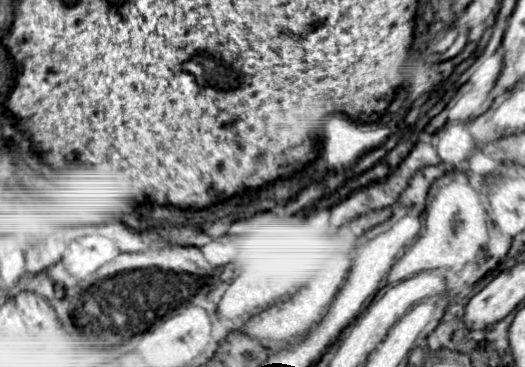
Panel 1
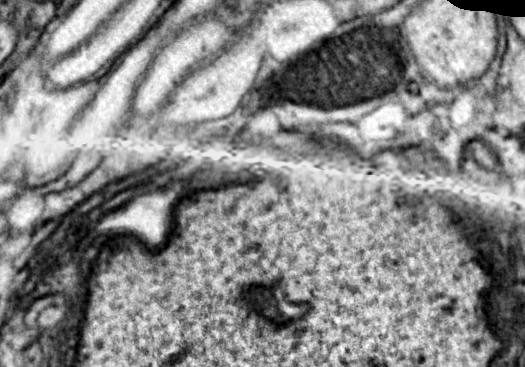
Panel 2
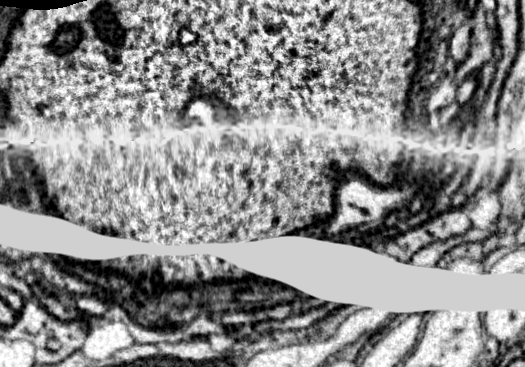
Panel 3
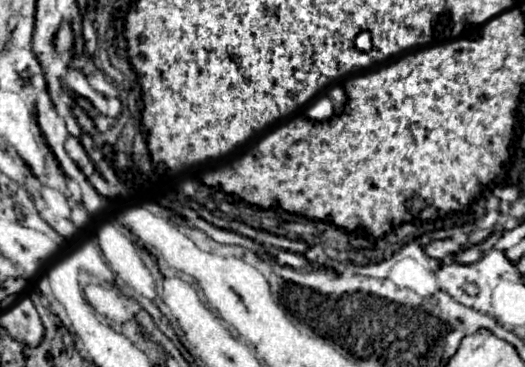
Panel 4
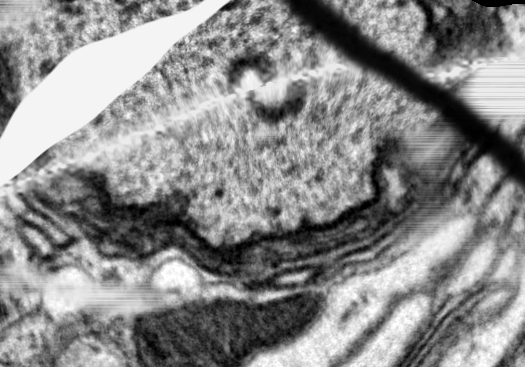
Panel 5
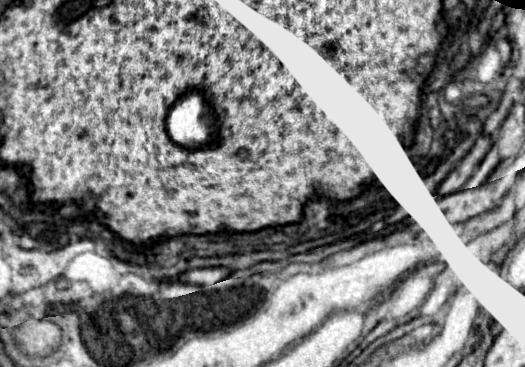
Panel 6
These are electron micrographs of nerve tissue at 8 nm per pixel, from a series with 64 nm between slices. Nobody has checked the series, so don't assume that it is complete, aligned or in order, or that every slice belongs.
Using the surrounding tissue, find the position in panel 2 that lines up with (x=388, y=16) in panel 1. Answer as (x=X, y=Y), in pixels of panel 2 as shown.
(x=102, y=356)

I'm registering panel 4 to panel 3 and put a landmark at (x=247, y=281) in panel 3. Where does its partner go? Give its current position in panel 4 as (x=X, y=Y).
(x=277, y=208)

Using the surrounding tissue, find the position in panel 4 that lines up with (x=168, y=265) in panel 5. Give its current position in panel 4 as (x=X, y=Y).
(x=416, y=266)

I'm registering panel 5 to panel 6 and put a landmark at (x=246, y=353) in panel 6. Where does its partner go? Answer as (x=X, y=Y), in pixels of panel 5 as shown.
(x=314, y=360)

